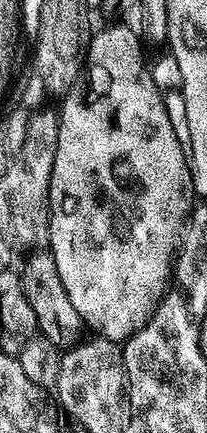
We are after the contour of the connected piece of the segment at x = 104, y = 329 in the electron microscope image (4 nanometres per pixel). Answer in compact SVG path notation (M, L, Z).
M112 25L109 29L104 29L101 33L96 33L92 37L92 42L87 42L86 45L86 60L82 65L82 83L84 79L84 85L82 83L77 84L75 87L68 90L64 94L62 100L59 102L60 105L60 121L56 125L56 150L52 152L52 177L48 180L48 240L46 242L47 248L50 250L50 256L54 264L56 264L56 270L60 276L60 282L62 287L66 291L66 295L70 299L70 303L78 311L81 322L85 326L88 325L93 329L93 334L106 337L110 341L117 343L123 343L132 337L133 334L137 332L148 321L148 316L151 315L153 309L156 307L156 302L160 300L166 284L170 279L170 274L174 268L174 258L178 252L178 246L180 243L180 235L184 231L184 222L188 220L188 215L190 212L190 204L188 205L188 197L190 198L190 161L186 156L186 149L180 146L180 141L176 138L176 129L172 126L172 121L170 118L164 114L164 101L160 96L162 96L161 90L158 88L155 81L152 80L150 76L149 68L142 61L140 55L140 45L142 46L141 40L138 38L138 33L135 28L132 29L128 25Z

